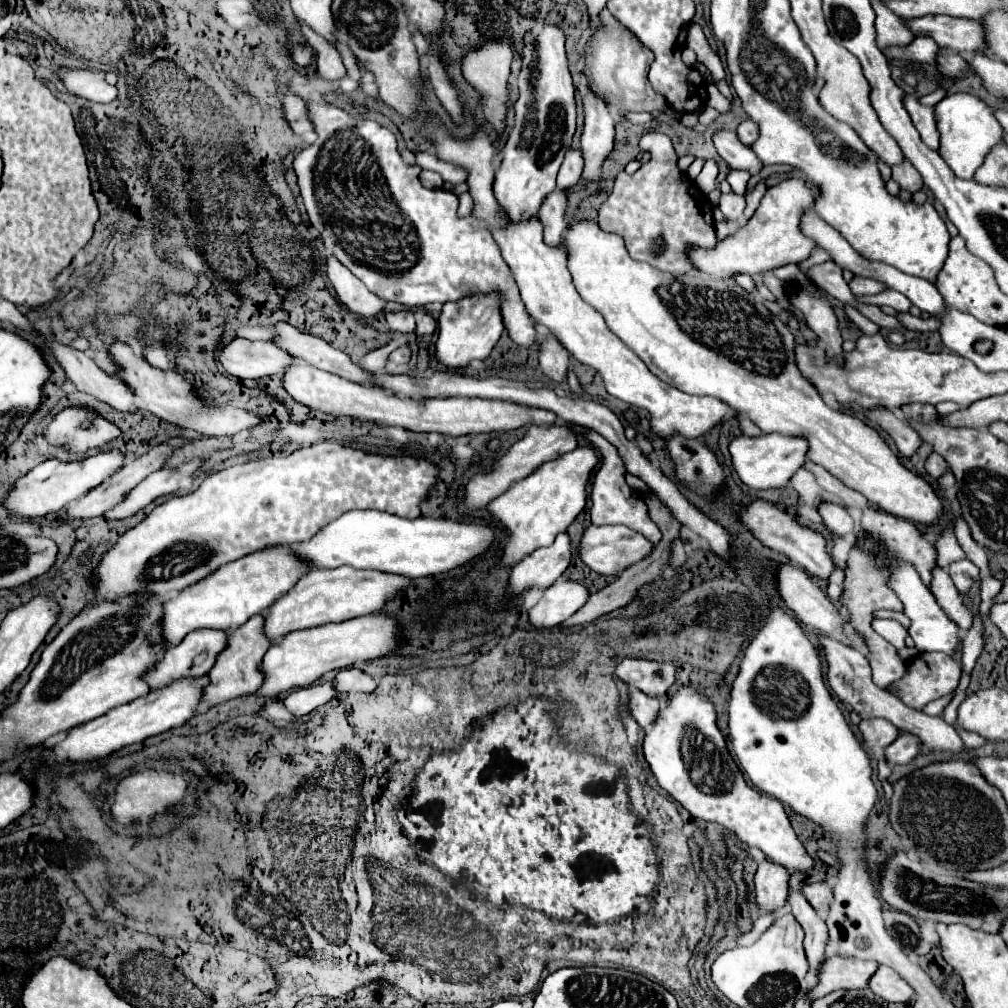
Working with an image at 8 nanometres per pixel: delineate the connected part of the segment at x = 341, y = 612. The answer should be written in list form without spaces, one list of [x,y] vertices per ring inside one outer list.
[[[336,567],[336,569],[312,569],[304,573],[298,583],[280,599],[270,605],[264,617],[264,635],[272,641],[296,631],[296,629],[310,629],[326,623],[340,623],[354,617],[370,615],[382,605],[400,593],[410,583],[408,577],[400,575],[386,575],[380,571],[358,571],[354,567]]]

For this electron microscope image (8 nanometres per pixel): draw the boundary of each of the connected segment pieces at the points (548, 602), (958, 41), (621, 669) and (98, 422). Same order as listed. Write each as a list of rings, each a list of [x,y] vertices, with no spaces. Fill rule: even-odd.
[[[556,581],[532,607],[530,625],[534,629],[552,629],[574,615],[588,599],[588,589],[574,581]]]
[[[924,15],[902,21],[914,33],[914,37],[930,37],[938,43],[938,47],[954,49],[956,53],[976,53],[984,47],[984,27],[974,19]]]
[[[624,659],[616,667],[616,677],[624,683],[640,689],[646,695],[664,695],[674,683],[676,667],[672,663],[662,661],[646,661],[646,659]]]
[[[66,407],[46,427],[44,437],[50,443],[64,445],[70,453],[86,453],[120,437],[120,427],[90,407]]]

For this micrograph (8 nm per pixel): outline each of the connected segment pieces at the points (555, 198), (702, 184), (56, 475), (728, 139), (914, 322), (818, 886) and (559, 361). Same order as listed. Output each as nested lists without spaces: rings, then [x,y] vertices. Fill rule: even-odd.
[[[554,189],[542,203],[538,211],[538,219],[544,225],[544,239],[550,245],[558,245],[562,233],[566,229],[564,213],[568,207],[568,189]]]
[[[708,159],[700,171],[700,175],[694,179],[704,195],[712,193],[716,189],[716,177],[718,177],[718,163],[714,159]]]
[[[120,451],[98,453],[96,457],[90,457],[84,461],[70,461],[70,463],[62,463],[58,459],[48,459],[14,483],[14,487],[8,491],[6,499],[2,499],[2,507],[12,515],[20,515],[20,517],[24,515],[30,519],[56,513],[62,507],[66,507],[70,501],[82,497],[86,491],[90,491],[92,487],[106,481],[122,465],[124,465],[124,457]]]
[[[720,131],[714,133],[714,147],[718,155],[732,167],[740,171],[748,171],[750,175],[758,175],[764,169],[764,163],[758,159],[758,155],[752,151],[750,145],[744,145],[736,133]]]
[[[900,313],[898,319],[902,321],[904,327],[912,329],[912,331],[920,331],[920,333],[930,333],[930,331],[938,331],[942,325],[942,319],[938,319],[938,315],[932,315],[928,319],[922,317],[912,317],[910,313]]]
[[[814,883],[814,885],[804,885],[804,897],[806,901],[816,909],[816,911],[826,911],[832,903],[832,889],[828,883]]]
[[[550,335],[540,345],[540,369],[542,369],[542,373],[552,383],[564,383],[566,375],[568,375],[568,365],[570,365],[568,351],[564,351],[564,347]]]

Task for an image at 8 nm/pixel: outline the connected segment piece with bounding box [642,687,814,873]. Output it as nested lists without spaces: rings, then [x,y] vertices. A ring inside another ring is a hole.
[[[680,687],[668,699],[666,709],[660,711],[652,731],[646,733],[642,749],[658,785],[688,809],[692,817],[726,827],[740,843],[758,847],[772,863],[786,867],[790,873],[808,873],[814,869],[814,859],[798,841],[782,803],[744,781],[716,725],[716,709],[702,691]]]

